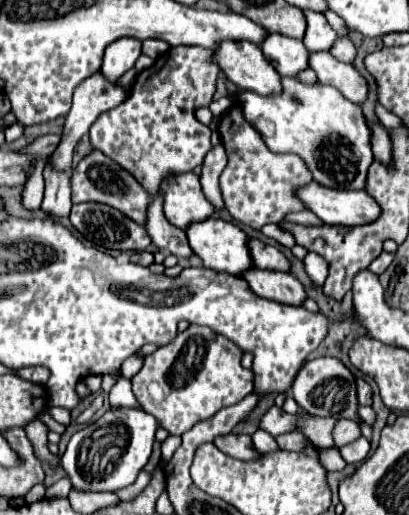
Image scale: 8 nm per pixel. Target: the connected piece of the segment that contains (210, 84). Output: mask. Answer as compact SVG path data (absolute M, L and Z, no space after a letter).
M184 45L172 47L160 59L156 59L150 69L138 73L128 99L120 107L106 111L90 127L92 145L114 159L118 165L126 167L142 183L142 187L154 195L154 201L148 207L146 231L160 251L172 253L176 257L188 259L192 257L192 249L188 245L186 233L168 223L164 217L158 187L164 177L200 167L206 153L212 149L212 131L196 119L194 111L198 107L210 105L216 91L218 73L220 69L212 63L210 49Z

